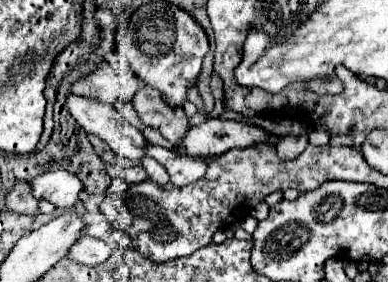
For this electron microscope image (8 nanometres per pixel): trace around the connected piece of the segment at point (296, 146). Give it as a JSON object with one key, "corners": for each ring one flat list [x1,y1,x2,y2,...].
{"corners":[[284,135,276,143,276,151,280,159,294,159,306,149,306,145,308,145,308,135,300,135,300,137]]}

